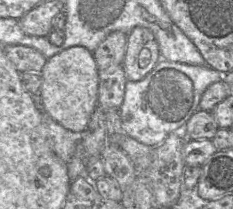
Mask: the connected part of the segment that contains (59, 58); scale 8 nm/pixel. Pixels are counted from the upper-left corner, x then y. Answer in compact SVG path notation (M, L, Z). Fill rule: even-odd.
M72 46L52 56L42 71L39 104L44 114L65 129L84 132L98 106L99 69L93 53L83 46Z

